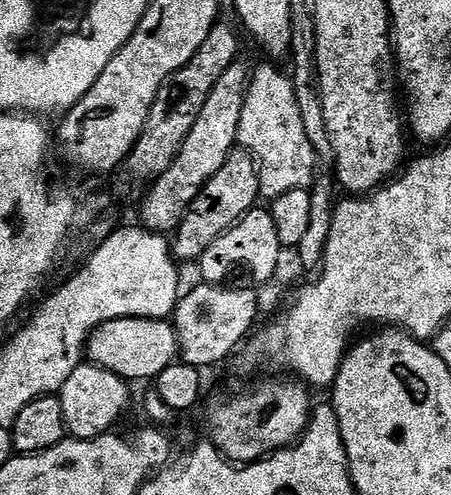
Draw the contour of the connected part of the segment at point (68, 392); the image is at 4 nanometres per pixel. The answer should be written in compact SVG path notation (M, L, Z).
M91 363L79 365L58 392L67 436L77 441L85 441L115 430L120 416L128 409L128 389L129 382L114 371Z

